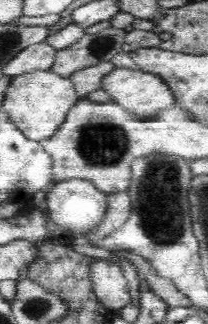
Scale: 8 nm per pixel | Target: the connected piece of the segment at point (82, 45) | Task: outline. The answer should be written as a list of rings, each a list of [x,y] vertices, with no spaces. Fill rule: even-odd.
[[[112,26],[96,34],[84,34],[78,41],[57,50],[51,70],[60,76],[68,77],[80,68],[112,61],[116,54],[123,52],[127,34],[125,28]]]

